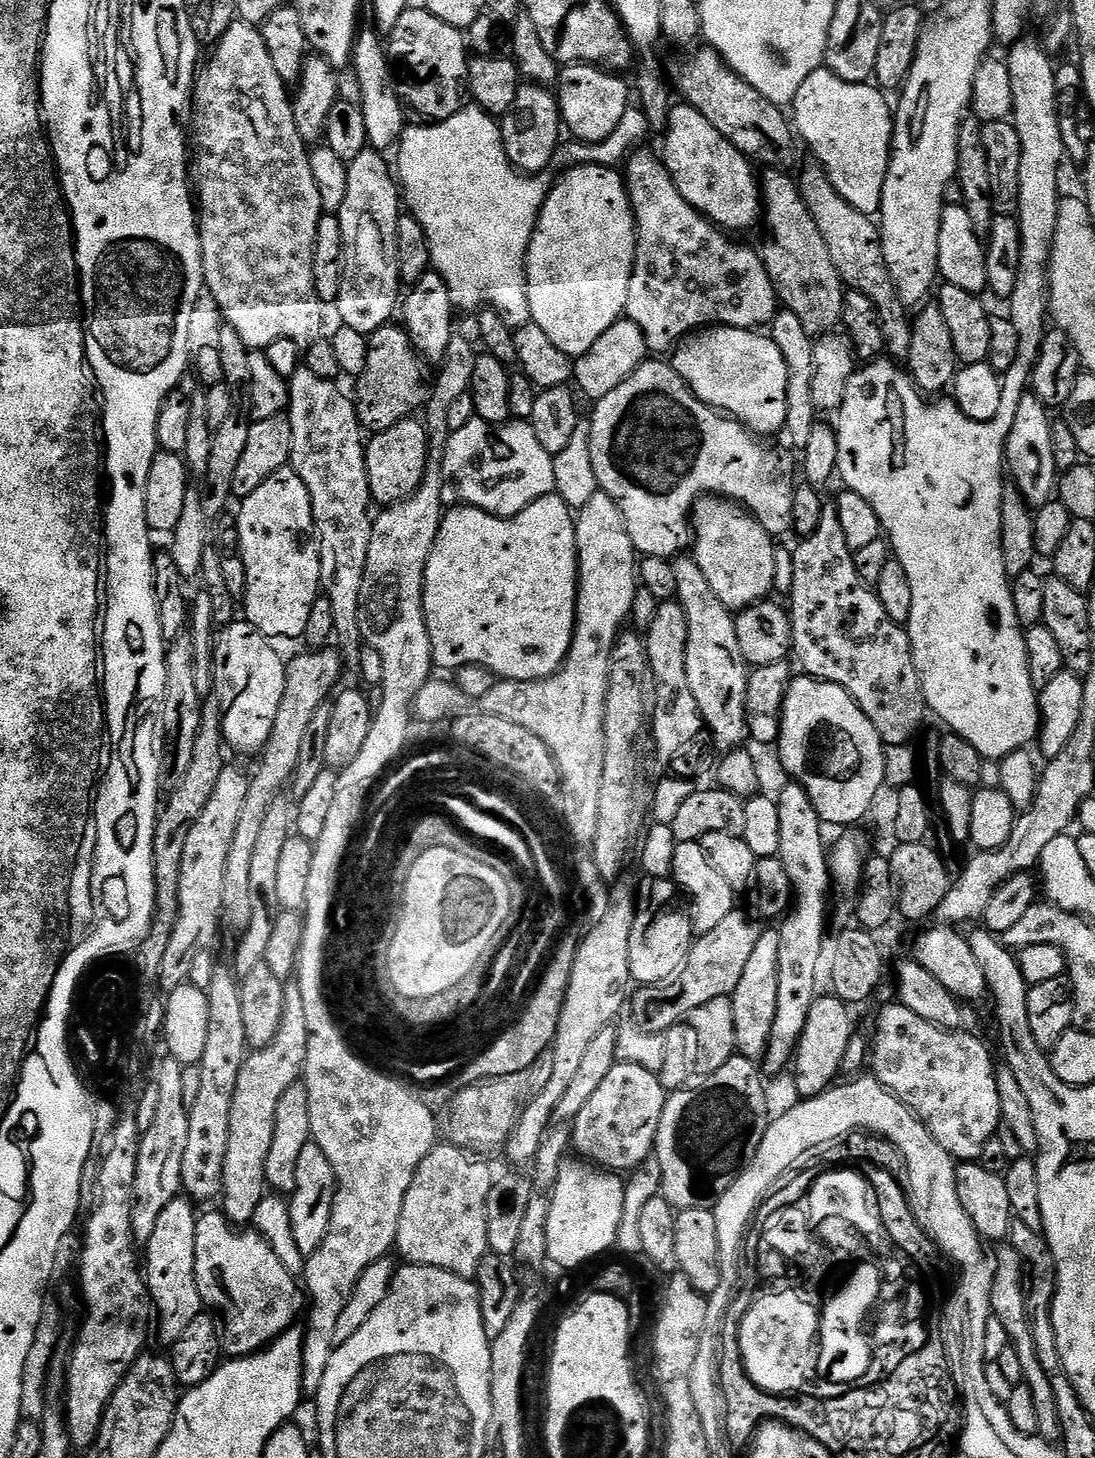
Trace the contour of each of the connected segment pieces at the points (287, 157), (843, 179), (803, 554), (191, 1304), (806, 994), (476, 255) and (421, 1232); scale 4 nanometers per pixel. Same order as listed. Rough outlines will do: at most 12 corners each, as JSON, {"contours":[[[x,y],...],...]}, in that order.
{"contours":[[[237,18],[199,69],[204,286],[307,350],[325,215],[289,85]],[[821,66],[790,105],[834,190],[880,211],[894,108]],[[834,502],[792,552],[792,652],[885,745],[926,716]],[[177,1198],[142,1252],[160,1340],[171,1346],[199,1315],[198,1212]],[[801,784],[775,797],[792,903],[778,924],[765,1077],[796,1058],[824,952],[829,849]],[[487,112],[405,127],[398,184],[453,309],[532,319],[554,180]],[[440,1142],[402,1202],[405,1265],[475,1281],[494,1179]]]}

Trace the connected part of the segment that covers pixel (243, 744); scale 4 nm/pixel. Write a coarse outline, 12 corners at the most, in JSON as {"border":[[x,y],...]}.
{"border":[[252,624],[214,644],[224,742],[263,752],[285,657]]}

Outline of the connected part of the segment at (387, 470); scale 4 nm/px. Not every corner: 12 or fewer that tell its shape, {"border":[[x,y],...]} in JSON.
{"border":[[409,418],[364,449],[368,489],[380,506],[418,490],[428,430]]}

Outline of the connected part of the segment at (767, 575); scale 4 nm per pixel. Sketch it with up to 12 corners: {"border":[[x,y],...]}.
{"border":[[700,496],[698,570],[743,610],[776,584],[772,535],[739,503]]}

